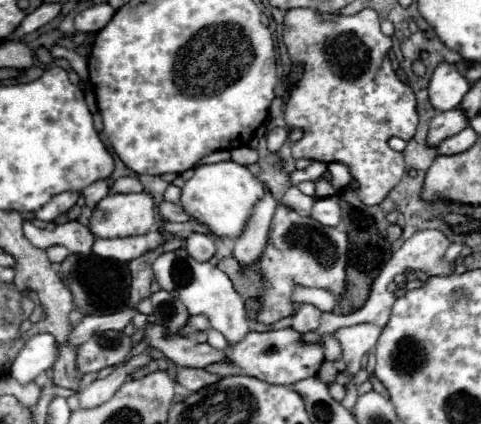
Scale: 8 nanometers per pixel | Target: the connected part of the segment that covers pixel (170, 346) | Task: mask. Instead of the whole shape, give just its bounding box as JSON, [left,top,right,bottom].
[133,314,227,368]

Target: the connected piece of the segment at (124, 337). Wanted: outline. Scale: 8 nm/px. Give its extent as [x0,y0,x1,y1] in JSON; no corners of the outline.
[77,330,133,374]

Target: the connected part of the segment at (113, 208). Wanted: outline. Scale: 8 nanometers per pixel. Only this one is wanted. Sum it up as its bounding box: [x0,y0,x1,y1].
[89,192,155,238]

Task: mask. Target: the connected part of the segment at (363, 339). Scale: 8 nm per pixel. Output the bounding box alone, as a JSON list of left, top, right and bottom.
[335,324,381,378]

